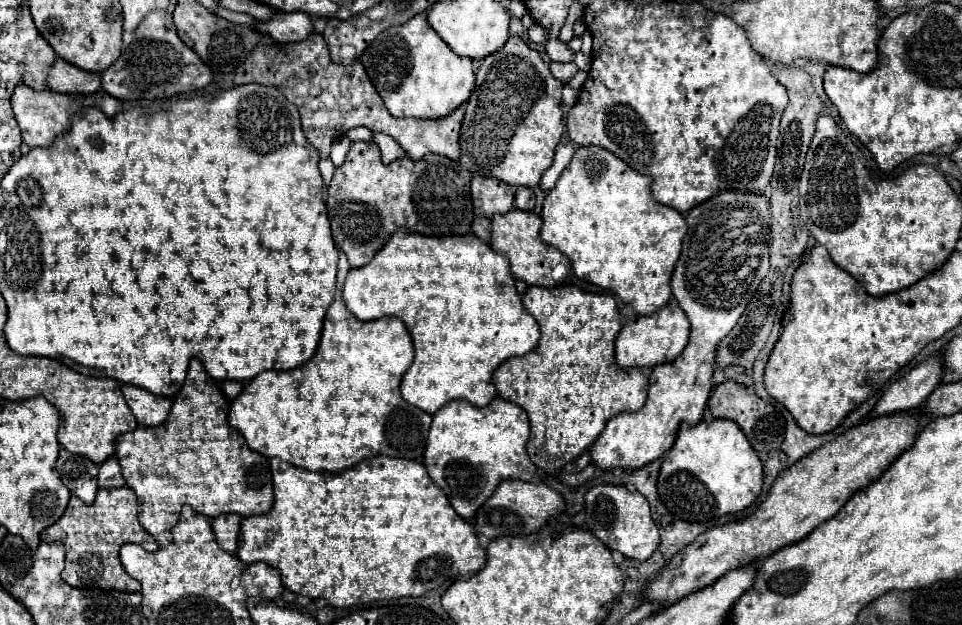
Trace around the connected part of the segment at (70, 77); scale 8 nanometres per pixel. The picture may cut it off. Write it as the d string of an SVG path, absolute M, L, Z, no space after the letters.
M56 57L50 73L48 73L48 87L58 93L96 93L100 89L100 75L88 73L70 65L62 57Z

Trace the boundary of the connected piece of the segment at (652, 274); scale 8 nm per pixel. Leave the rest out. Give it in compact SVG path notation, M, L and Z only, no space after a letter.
M596 145L578 147L570 165L562 171L556 187L546 193L542 209L542 241L562 251L580 279L612 291L624 303L632 305L638 315L650 315L668 303L672 295L670 277L680 257L682 237L686 235L684 217L672 207L654 201L650 183L650 175L636 173L608 149Z

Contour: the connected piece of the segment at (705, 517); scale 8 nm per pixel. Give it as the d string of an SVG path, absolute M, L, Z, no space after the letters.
M714 419L710 423L700 421L698 425L680 425L678 439L672 445L672 449L666 453L666 459L662 461L660 477L658 477L658 493L662 503L674 513L678 519L684 521L710 521L722 515L738 513L748 509L758 495L762 493L762 483L764 483L764 467L762 461L758 459L756 451L748 443L746 435L742 429L728 419Z

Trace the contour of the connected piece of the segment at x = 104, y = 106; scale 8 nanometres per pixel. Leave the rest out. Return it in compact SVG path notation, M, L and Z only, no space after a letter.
M100 93L100 109L102 109L102 111L106 111L108 115L114 115L114 113L118 113L118 111L120 111L120 103L118 103L116 99L112 99L112 97L108 97L108 95Z

